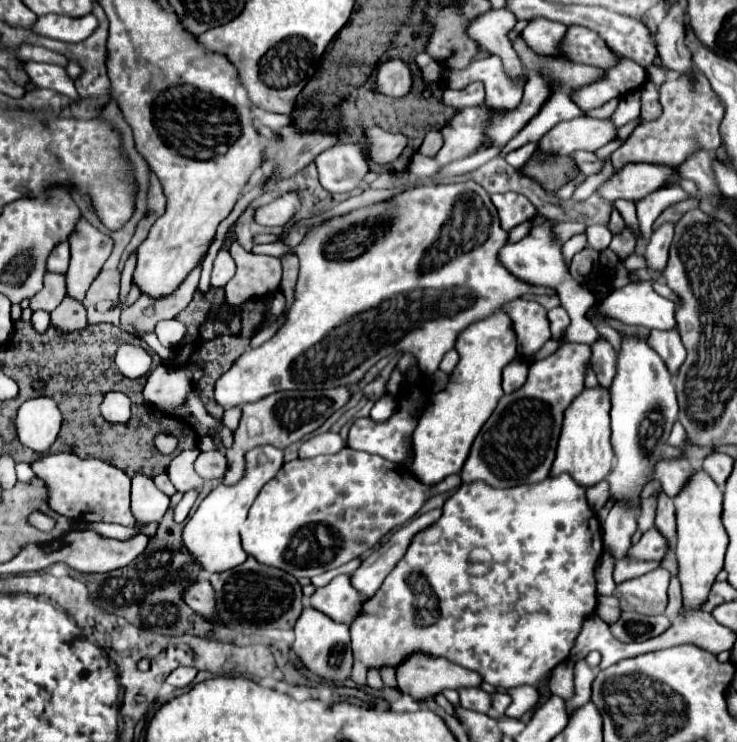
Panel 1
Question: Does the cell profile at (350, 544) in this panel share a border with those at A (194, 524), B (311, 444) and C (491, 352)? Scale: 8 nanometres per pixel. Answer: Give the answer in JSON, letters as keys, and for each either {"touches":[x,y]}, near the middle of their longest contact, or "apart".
{"A":{"touches":[249,510]},"B":{"touches":[322,454]},"C":{"touches":[434,485]}}

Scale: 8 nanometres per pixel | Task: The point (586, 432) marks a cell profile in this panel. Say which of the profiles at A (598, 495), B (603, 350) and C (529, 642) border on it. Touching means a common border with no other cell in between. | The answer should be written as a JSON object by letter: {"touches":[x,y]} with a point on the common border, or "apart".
{"A":{"touches":[596,482]},"B":{"touches":[603,386]},"C":{"touches":[570,476]}}

